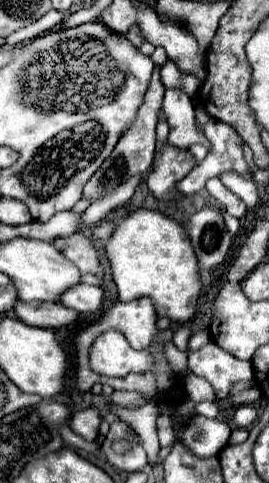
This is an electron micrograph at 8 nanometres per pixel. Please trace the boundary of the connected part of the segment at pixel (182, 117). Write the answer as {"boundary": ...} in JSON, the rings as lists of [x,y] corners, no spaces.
{"boundary":[[[177,89],[165,91],[161,111],[165,113],[167,123],[169,123],[169,143],[171,145],[189,149],[195,143],[203,143],[209,147],[209,141],[205,139],[205,135],[199,133],[195,127],[195,111],[193,111],[193,101],[189,95]]]}

